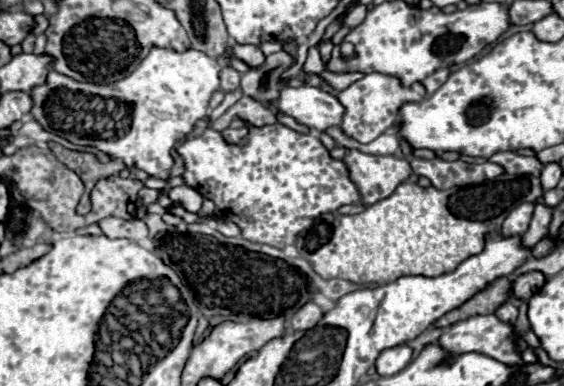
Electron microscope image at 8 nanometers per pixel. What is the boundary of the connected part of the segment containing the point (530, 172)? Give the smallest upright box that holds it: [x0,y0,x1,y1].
[490,151,542,177]

